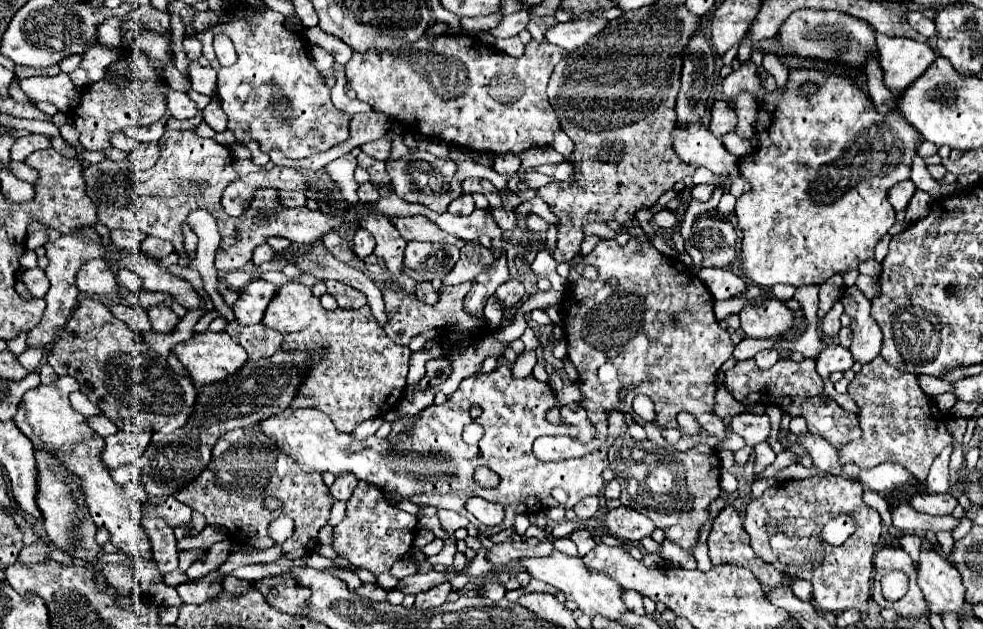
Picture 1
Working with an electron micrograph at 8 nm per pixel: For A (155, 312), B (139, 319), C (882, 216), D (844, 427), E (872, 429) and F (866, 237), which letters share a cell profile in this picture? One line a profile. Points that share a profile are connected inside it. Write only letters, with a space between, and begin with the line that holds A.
A
B
C F
D
E

